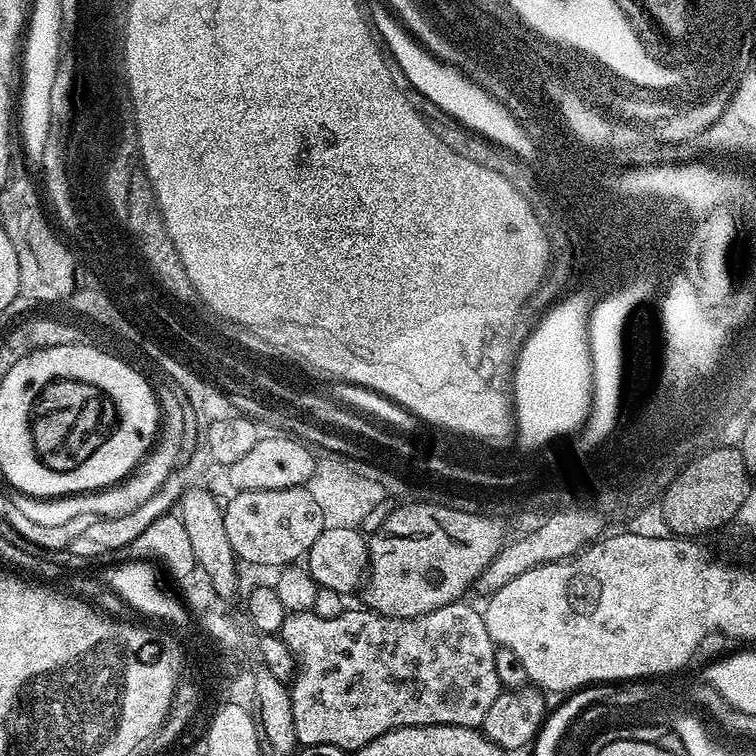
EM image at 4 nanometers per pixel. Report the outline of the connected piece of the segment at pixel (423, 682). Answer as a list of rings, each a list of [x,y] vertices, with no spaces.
[[[465,602],[447,604],[430,614],[411,616],[410,618],[398,618],[397,616],[383,616],[380,612],[374,612],[367,607],[349,607],[338,618],[318,618],[314,611],[287,613],[280,627],[278,637],[292,652],[296,659],[296,671],[290,681],[290,702],[294,708],[294,734],[296,743],[300,746],[309,744],[325,744],[326,746],[338,746],[345,753],[355,753],[357,748],[374,742],[382,734],[386,734],[392,728],[405,728],[406,726],[426,726],[427,724],[445,724],[446,726],[466,726],[479,729],[483,725],[490,706],[494,706],[494,698],[498,698],[502,691],[502,685],[496,669],[497,645],[492,643],[490,634],[486,630],[486,622],[481,609],[471,608]]]

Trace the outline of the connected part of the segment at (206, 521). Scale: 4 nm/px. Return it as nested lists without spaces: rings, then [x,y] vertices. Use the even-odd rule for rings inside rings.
[[[202,486],[190,487],[183,493],[178,503],[178,515],[186,528],[187,537],[190,538],[199,571],[212,587],[211,595],[228,602],[240,588],[240,576],[236,573],[238,561],[230,546],[230,537],[226,535],[226,522],[221,503],[217,502],[212,493],[202,489]]]

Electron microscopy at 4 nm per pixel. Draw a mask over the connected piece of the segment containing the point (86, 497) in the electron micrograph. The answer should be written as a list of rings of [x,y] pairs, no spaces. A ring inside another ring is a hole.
[[[163,383],[155,387],[160,402],[160,411],[166,423],[159,433],[151,452],[140,461],[139,466],[124,480],[119,480],[109,488],[99,488],[97,492],[78,492],[74,496],[53,496],[41,498],[28,496],[25,492],[9,491],[8,496],[19,512],[26,514],[38,526],[51,526],[66,522],[78,514],[90,514],[102,518],[122,518],[122,514],[130,514],[137,506],[144,505],[150,498],[163,489],[167,479],[177,471],[181,462],[187,461],[197,449],[196,420],[192,417],[190,400],[183,395],[173,383]]]

